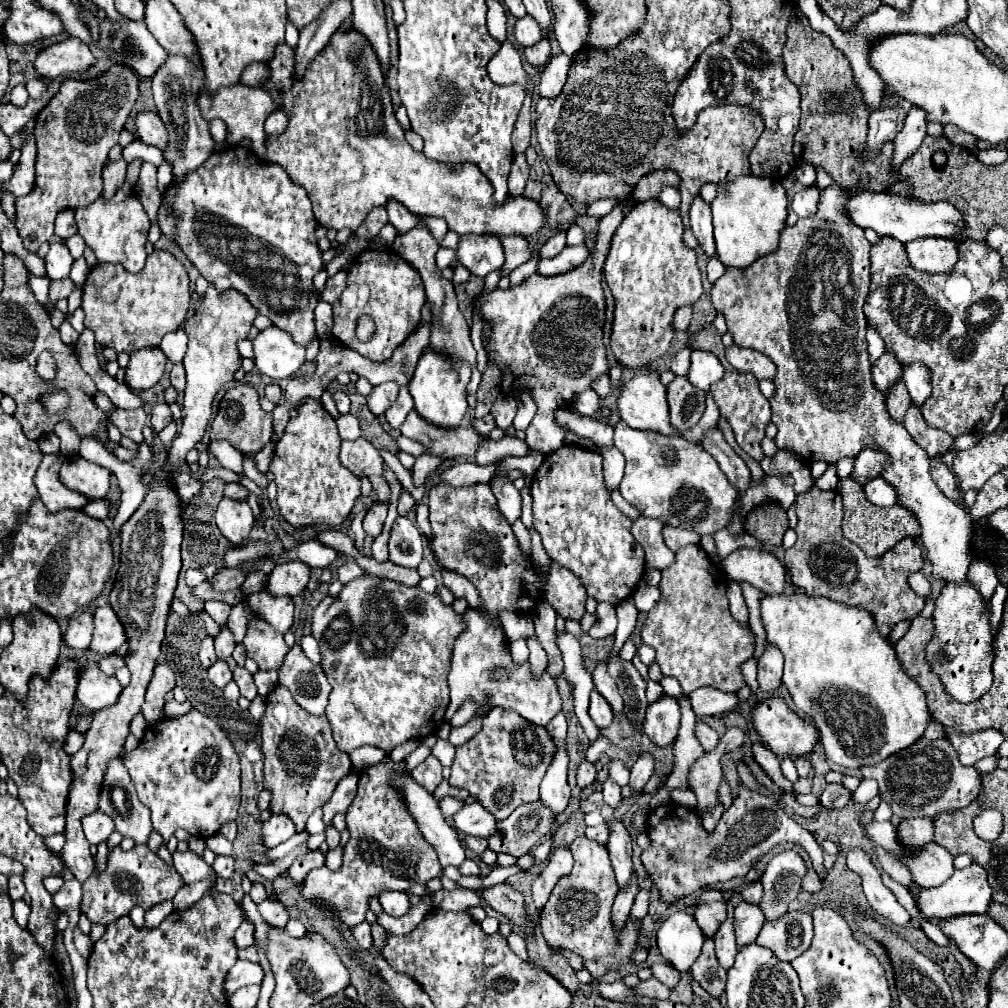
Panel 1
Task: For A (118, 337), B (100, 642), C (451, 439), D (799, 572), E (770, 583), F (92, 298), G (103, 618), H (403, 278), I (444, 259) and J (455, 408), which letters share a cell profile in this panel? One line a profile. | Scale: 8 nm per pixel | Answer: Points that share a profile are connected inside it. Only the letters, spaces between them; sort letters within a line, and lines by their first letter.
A F
B G
C
D
E
H
I
J

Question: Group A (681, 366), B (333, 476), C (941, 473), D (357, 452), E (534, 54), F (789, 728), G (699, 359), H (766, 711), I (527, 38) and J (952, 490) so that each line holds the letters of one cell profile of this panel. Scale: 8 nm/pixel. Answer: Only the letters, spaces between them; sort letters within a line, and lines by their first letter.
A
B
C J
D
E
F H
G
I

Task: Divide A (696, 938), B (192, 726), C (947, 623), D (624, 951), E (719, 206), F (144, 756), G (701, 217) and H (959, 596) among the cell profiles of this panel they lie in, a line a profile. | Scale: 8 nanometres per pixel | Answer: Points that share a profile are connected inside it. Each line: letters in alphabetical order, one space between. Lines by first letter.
A
B F
C H
D
E
G

